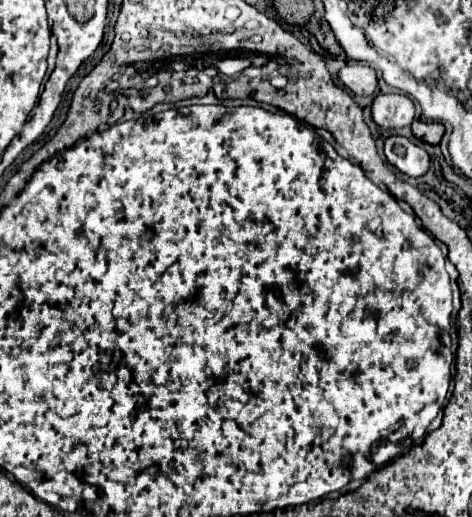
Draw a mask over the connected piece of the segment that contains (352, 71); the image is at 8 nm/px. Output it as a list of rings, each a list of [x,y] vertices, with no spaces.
[[[346,65],[340,69],[340,81],[356,95],[374,95],[376,91],[376,71],[366,65]]]

